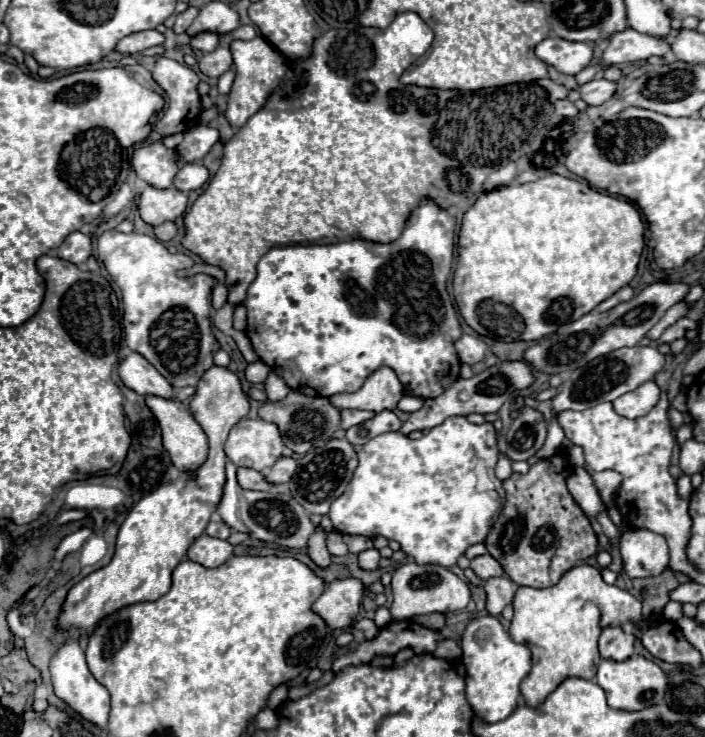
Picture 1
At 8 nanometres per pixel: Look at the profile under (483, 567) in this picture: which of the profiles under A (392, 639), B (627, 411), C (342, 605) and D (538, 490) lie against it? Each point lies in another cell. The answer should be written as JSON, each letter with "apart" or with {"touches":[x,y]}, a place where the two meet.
{"A":"apart","B":"apart","C":"apart","D":{"touches":[497,562]}}

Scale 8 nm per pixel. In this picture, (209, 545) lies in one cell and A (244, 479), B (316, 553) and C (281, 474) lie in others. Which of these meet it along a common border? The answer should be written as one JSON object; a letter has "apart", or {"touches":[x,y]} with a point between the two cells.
{"A":"apart","B":"apart","C":"apart"}

